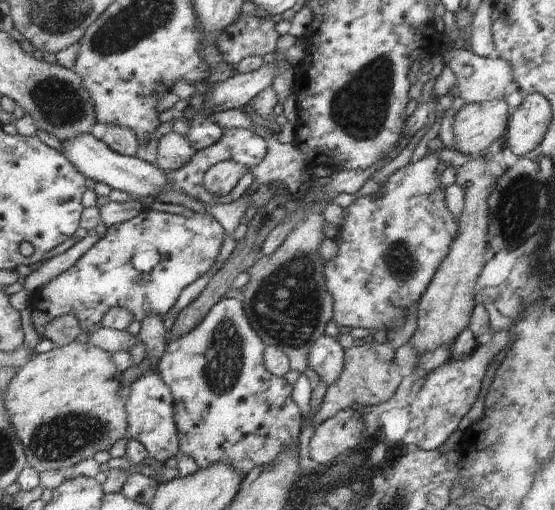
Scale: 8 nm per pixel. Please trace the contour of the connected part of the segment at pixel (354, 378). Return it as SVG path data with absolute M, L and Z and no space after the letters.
M372 340L346 350L346 368L342 376L333 385L328 386L320 407L316 412L310 413L310 421L314 426L324 424L339 412L352 407L378 405L395 396L402 385L406 370L395 362L396 350L390 344L377 343L377 340Z

